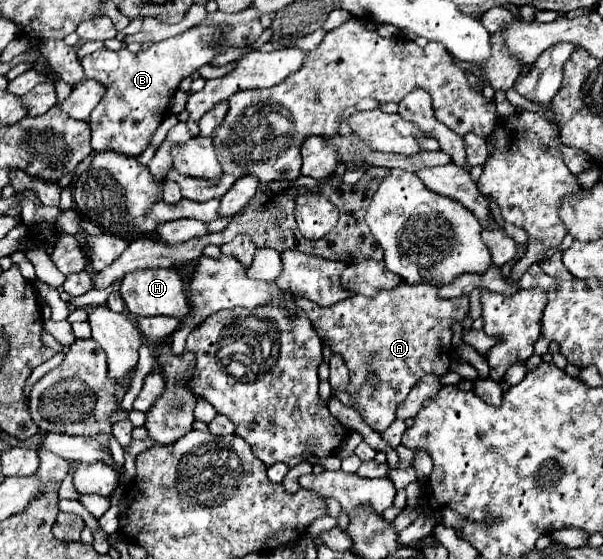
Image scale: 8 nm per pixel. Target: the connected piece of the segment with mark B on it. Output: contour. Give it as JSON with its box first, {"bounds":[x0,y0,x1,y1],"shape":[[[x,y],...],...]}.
{"bounds":[79,20,229,156],"shape":[[[205,20],[185,34],[151,44],[137,54],[129,52],[127,48],[117,52],[103,48],[81,58],[79,62],[85,70],[85,76],[101,82],[107,88],[89,120],[93,132],[93,150],[113,150],[127,156],[139,156],[149,146],[153,132],[169,114],[169,102],[179,88],[179,82],[213,60],[219,44],[225,40],[223,34],[227,30],[229,26]]]}

